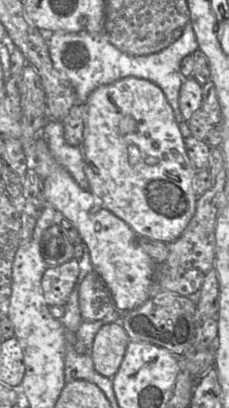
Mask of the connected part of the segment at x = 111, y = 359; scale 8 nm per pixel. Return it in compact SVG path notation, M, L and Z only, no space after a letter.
M119 322L103 325L95 335L90 352L95 370L112 379L121 365L129 341Z

